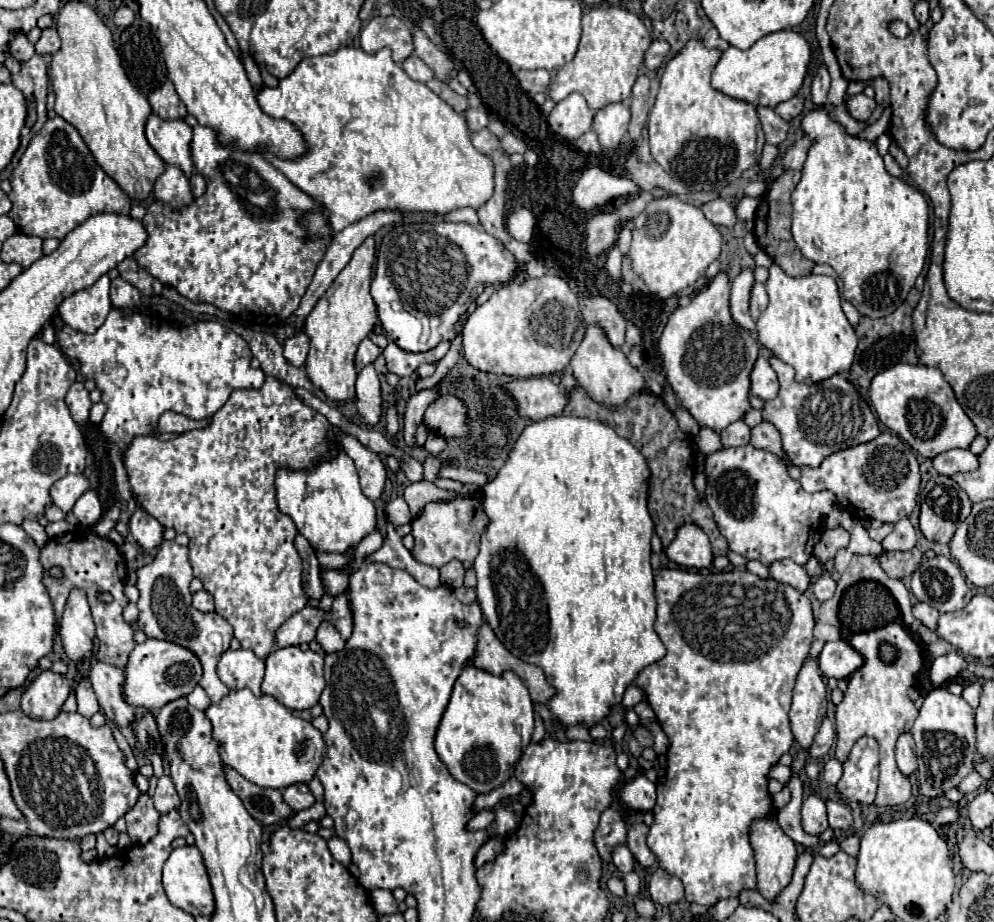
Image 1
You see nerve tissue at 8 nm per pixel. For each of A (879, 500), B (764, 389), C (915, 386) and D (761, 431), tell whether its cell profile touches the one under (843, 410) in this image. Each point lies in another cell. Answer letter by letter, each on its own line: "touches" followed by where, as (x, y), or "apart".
A: touches (838, 451)
B: touches (776, 375)
C: touches (872, 410)
D: touches (779, 435)

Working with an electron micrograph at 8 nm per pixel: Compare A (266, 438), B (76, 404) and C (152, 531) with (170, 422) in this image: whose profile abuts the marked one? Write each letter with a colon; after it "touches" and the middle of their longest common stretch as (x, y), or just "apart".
A: touches (197, 428)
B: apart
C: apart

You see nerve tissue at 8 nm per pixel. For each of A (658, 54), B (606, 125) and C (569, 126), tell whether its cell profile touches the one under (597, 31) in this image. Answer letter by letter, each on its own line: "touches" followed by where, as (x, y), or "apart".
A: touches (644, 53)
B: touches (611, 103)
C: touches (583, 99)

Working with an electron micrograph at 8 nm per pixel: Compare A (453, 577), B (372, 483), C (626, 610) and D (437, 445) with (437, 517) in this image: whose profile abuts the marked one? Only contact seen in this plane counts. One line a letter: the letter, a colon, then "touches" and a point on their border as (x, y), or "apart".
A: touches (454, 559)
B: apart
C: touches (483, 530)
D: apart

